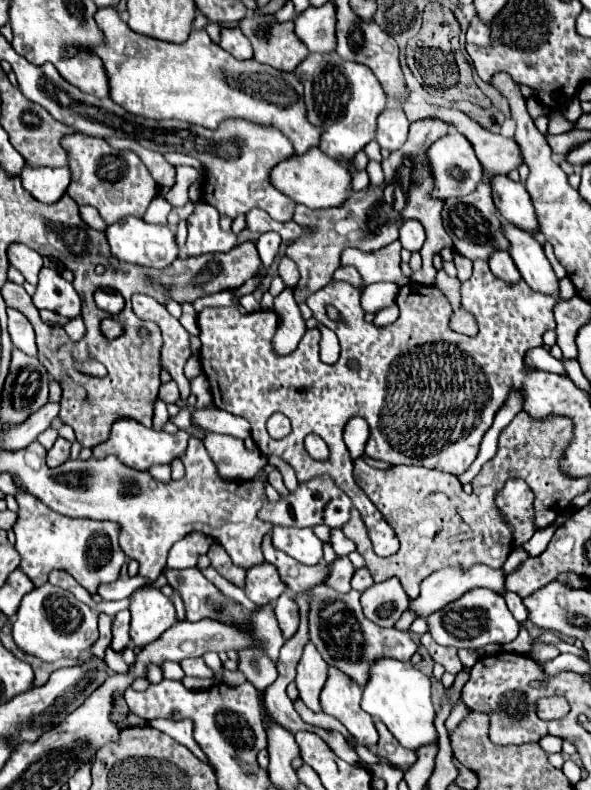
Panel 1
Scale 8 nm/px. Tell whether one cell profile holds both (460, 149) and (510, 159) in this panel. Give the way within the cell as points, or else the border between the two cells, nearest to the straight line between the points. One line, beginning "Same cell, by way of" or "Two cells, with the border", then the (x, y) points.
Two cells, with the border (451, 130), (460, 132), (471, 142), (476, 157), (479, 159), (484, 170), (482, 181)

